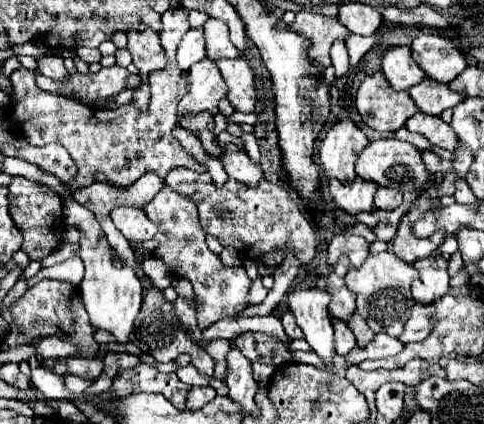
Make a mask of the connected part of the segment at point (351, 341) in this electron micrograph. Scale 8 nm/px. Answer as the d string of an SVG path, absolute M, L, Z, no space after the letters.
M333 322L333 328L335 328L335 342L337 342L337 354L347 358L349 352L355 348L355 336L353 332L343 324L343 322Z

